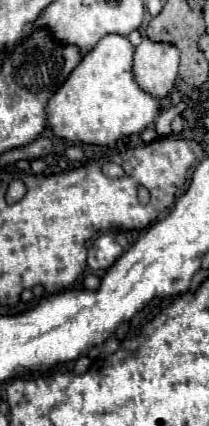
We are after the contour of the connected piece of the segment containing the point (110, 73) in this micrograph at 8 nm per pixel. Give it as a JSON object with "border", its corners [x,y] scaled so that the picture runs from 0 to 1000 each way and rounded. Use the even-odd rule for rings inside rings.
{"border":[[[502,82],[455,115],[340,167],[340,181],[225,237],[225,289],[254,317],[330,336],[541,340],[560,326],[675,312],[732,289],[761,237],[703,223],[636,190],[636,120],[646,110],[579,82]]]}

